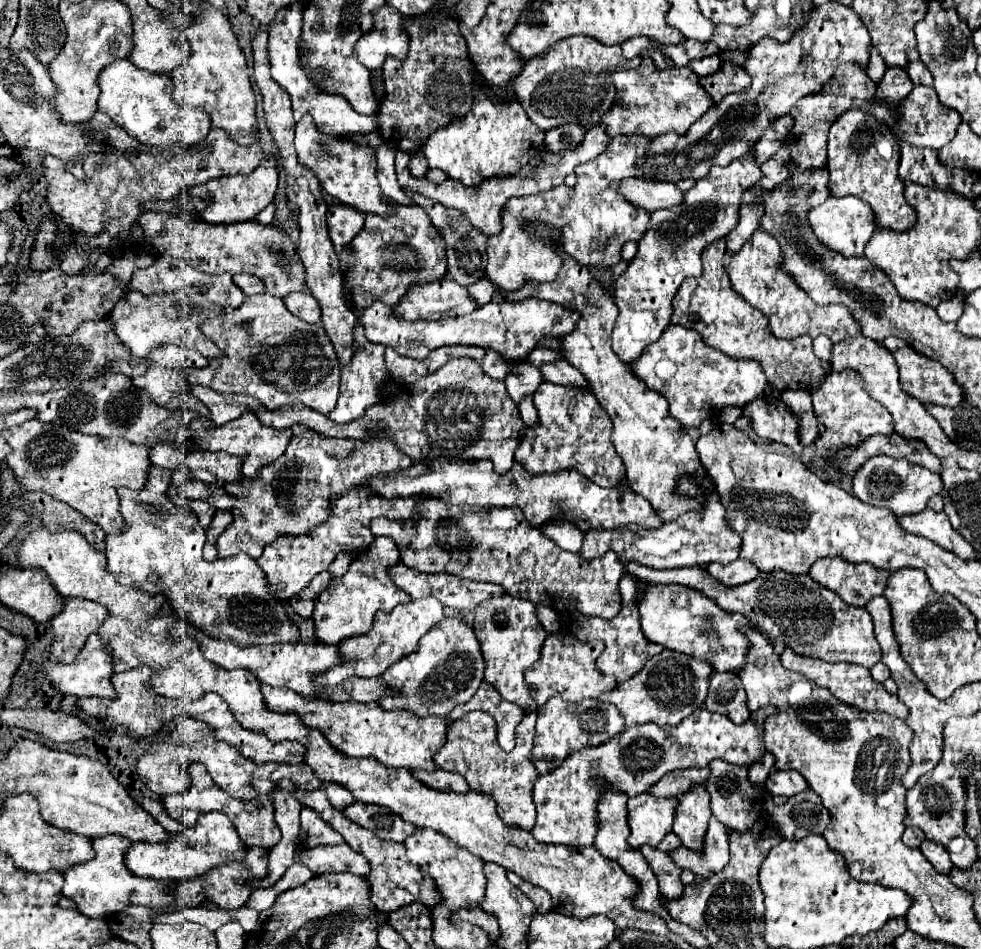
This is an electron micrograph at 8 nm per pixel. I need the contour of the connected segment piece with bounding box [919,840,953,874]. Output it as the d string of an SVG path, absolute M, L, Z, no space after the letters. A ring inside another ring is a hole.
M925 840L919 848L923 852L923 856L933 864L933 868L941 874L949 874L953 862L949 860L949 852L945 850L945 846L937 844L937 842L931 842L931 840Z

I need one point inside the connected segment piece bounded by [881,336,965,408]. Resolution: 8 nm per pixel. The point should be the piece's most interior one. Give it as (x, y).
(923, 378)

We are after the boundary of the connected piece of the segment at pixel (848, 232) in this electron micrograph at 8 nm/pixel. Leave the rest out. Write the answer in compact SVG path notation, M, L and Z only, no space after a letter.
M829 196L825 200L825 204L813 208L809 212L809 224L825 246L829 246L831 250L835 250L843 256L863 256L863 248L877 228L875 220L873 220L873 210L869 208L869 204L865 204L857 196L845 196L845 198Z

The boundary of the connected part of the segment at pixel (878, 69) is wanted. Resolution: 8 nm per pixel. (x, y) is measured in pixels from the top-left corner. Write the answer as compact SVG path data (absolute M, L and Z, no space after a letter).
M873 50L871 52L871 62L869 62L869 66L867 66L867 76L873 80L873 82L879 82L881 80L881 76L885 74L885 62L881 60L881 56L877 54L877 50Z

